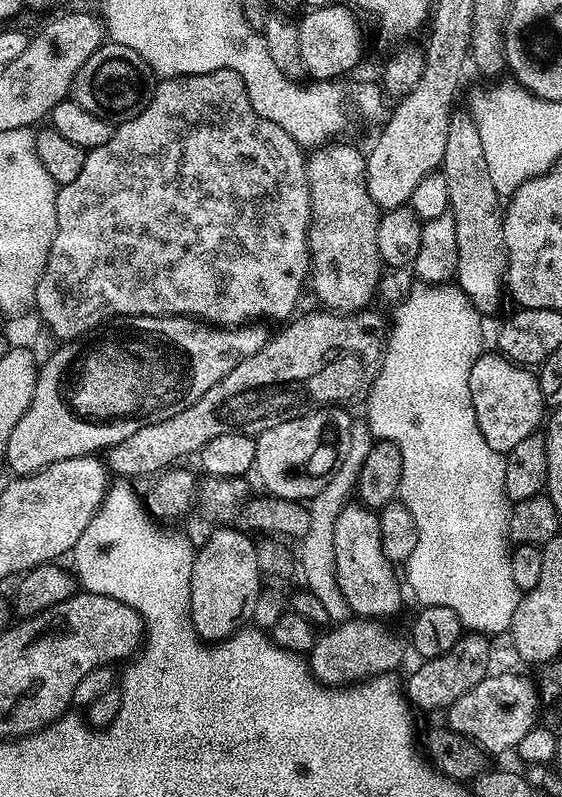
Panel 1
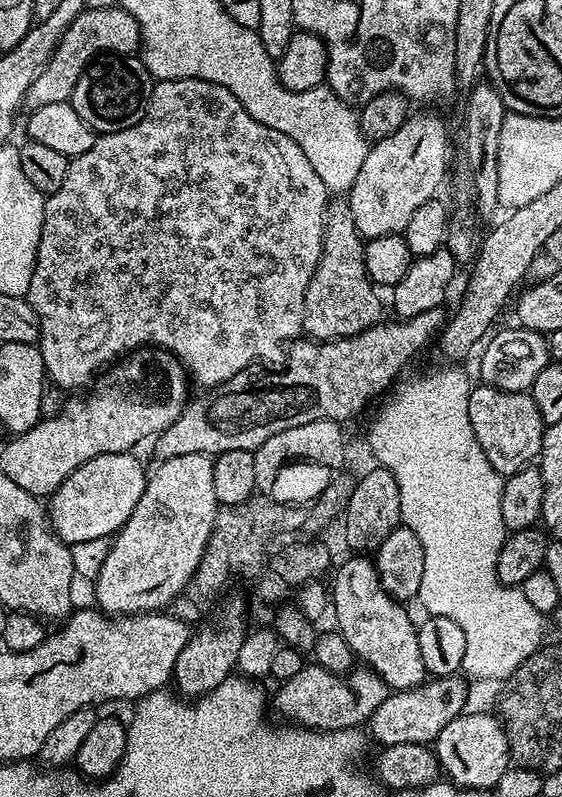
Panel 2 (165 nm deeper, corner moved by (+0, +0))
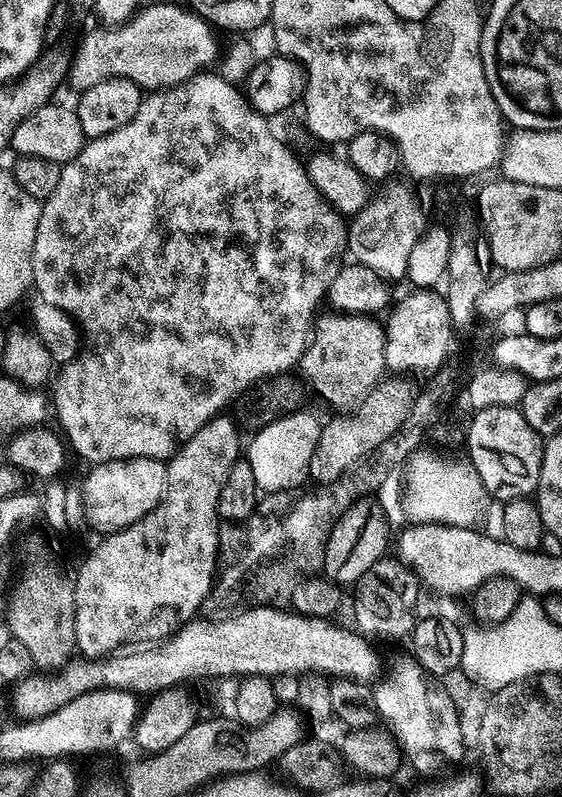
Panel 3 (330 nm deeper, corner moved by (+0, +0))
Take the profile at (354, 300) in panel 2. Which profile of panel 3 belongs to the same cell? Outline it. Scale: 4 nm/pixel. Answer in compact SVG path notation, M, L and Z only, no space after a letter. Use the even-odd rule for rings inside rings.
M328 310L328 313L317 315L314 320L315 327L310 333L308 349L304 351L298 368L304 371L303 379L324 398L328 404L333 404L336 410L351 410L365 400L369 390L375 388L381 380L385 379L384 366L384 324L372 324L372 316L356 316L352 312Z

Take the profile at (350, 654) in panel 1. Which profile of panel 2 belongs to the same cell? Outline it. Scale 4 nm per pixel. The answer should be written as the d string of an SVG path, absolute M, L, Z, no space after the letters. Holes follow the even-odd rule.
M315 662L305 663L294 678L283 681L277 688L280 688L276 692L278 711L293 716L297 725L325 732L360 726L363 720L364 723L371 721L374 710L378 710L390 694L387 682L370 667L356 666L343 676Z

